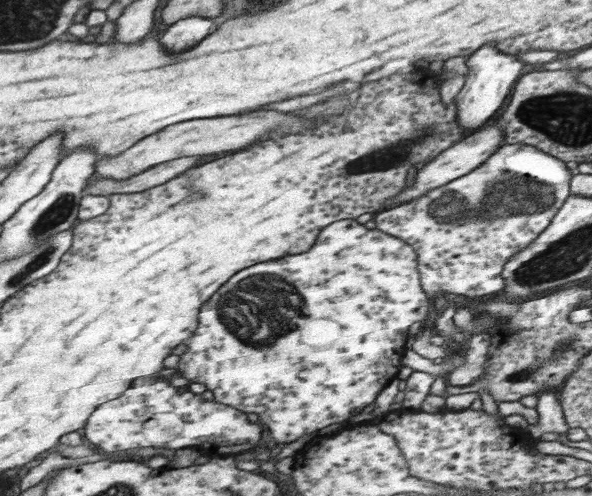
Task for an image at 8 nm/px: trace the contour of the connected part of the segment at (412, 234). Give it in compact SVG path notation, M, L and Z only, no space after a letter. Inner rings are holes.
M503 144L503 146L495 152L493 156L486 163L481 164L476 170L469 172L468 175L461 176L460 179L453 180L446 183L444 186L432 189L428 191L424 197L412 200L412 202L401 204L398 208L392 208L387 212L380 212L374 215L374 221L376 223L376 229L385 233L390 233L392 236L402 236L402 240L406 240L407 243L412 244L414 248L418 248L420 252L419 266L422 268L419 270L421 273L421 280L424 280L422 284L426 292L429 292L431 299L436 298L436 302L443 304L443 293L450 292L450 294L458 294L465 296L466 298L476 298L476 296L488 296L488 294L494 294L494 292L500 292L505 288L505 280L502 278L501 272L503 266L507 263L507 260L514 256L515 252L522 250L525 246L528 246L549 224L552 218L558 213L558 210L564 206L564 202L570 199L570 196L575 194L572 191L572 182L574 178L574 172L570 171L570 164L566 164L565 160L552 156L550 153L542 152L542 149L524 145L524 144Z

